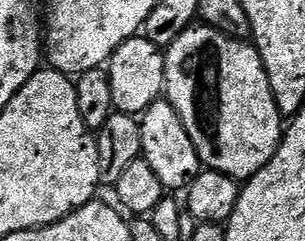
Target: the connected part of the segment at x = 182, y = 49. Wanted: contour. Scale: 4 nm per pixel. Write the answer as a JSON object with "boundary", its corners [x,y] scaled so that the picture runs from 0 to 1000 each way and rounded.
{"boundary":[[[679,108],[613,116],[538,216],[538,398],[597,490],[597,523],[610,523],[610,556],[623,556],[623,589],[636,589],[636,622],[679,710],[810,755],[918,614],[925,485],[836,178],[770,166]]]}

